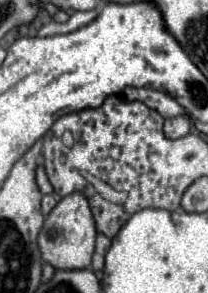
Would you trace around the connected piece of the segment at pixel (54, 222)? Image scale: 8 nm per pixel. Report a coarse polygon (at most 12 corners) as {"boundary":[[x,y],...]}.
{"boundary":[[81,193],[45,217],[39,251],[55,269],[85,269],[95,221]]}

